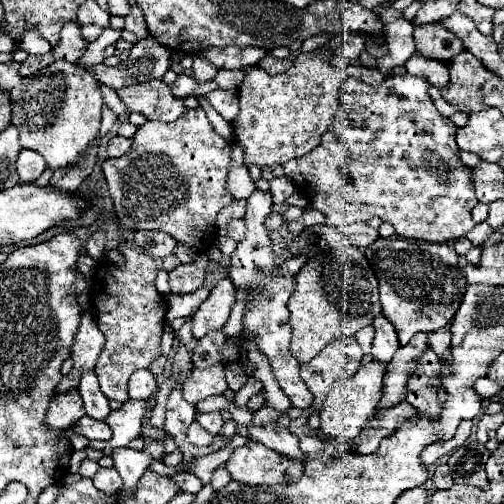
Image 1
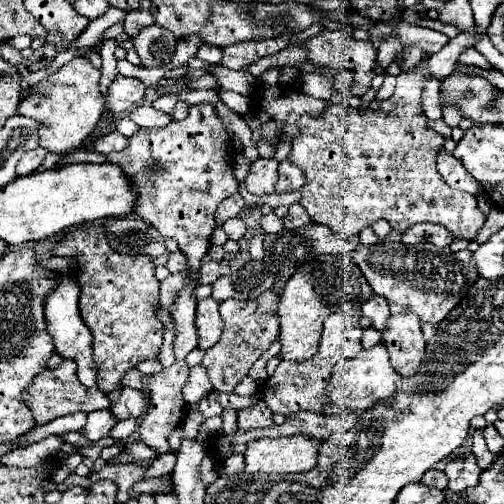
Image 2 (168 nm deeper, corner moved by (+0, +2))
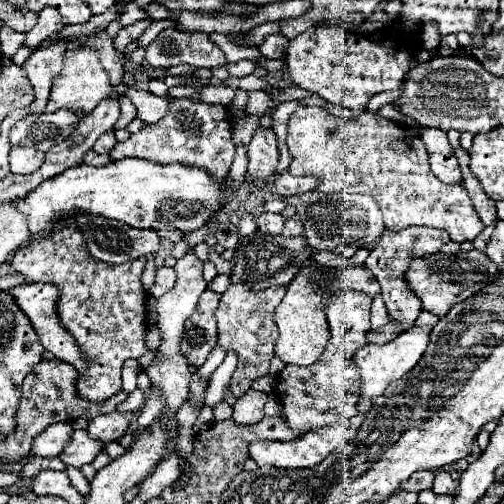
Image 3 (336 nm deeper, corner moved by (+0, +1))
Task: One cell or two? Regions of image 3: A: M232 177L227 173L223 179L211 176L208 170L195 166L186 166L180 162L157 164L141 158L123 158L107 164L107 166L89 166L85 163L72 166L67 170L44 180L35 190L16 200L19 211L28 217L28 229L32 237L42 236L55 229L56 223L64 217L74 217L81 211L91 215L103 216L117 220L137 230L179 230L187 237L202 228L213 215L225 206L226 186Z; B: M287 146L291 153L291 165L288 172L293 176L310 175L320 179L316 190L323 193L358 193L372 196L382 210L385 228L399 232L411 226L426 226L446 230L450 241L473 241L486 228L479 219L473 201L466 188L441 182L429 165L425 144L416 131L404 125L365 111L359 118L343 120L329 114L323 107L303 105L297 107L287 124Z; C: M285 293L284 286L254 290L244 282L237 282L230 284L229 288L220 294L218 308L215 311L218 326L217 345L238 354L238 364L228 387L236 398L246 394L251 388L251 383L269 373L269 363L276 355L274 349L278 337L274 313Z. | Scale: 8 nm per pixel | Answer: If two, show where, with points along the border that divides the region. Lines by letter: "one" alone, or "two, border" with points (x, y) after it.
A: one
B: one
C: one

